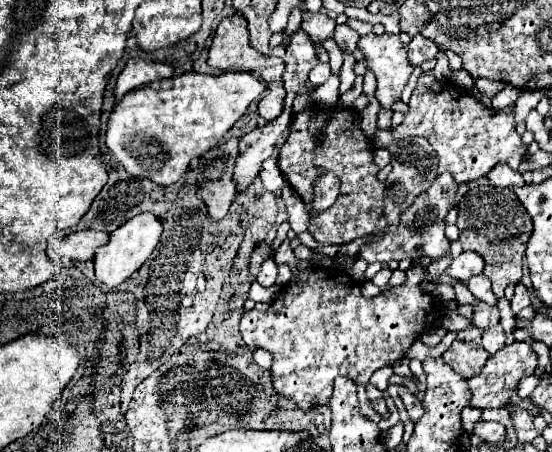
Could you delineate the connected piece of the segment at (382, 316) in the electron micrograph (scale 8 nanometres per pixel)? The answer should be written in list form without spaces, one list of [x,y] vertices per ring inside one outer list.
[[[284,240],[282,246],[274,252],[278,264],[288,264],[292,268],[292,278],[286,286],[280,288],[266,312],[248,310],[240,320],[240,334],[250,350],[258,346],[272,354],[272,384],[278,394],[294,400],[300,408],[308,408],[314,402],[326,402],[332,396],[332,384],[336,376],[352,378],[356,384],[368,384],[372,372],[382,366],[392,366],[406,356],[410,344],[420,338],[420,334],[430,328],[432,318],[442,316],[442,304],[428,292],[420,290],[422,280],[430,280],[426,270],[410,268],[408,280],[402,286],[384,290],[376,298],[366,298],[360,292],[360,284],[344,270],[338,268],[310,268],[306,272],[296,272],[296,256],[292,254],[290,240]]]

